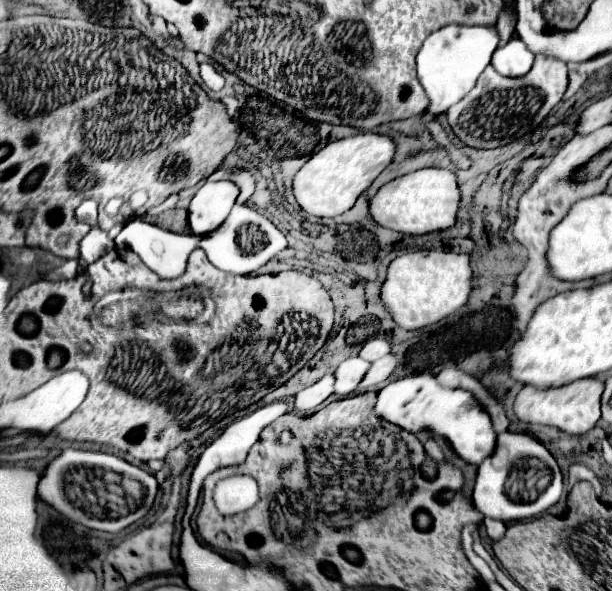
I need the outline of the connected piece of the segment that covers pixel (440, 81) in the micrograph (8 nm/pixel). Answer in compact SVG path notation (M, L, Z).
M446 25L426 37L416 57L418 81L428 97L428 107L422 113L424 121L432 121L438 113L444 113L474 87L478 75L490 63L490 57L496 51L498 43L500 43L500 33L496 25L492 27Z

